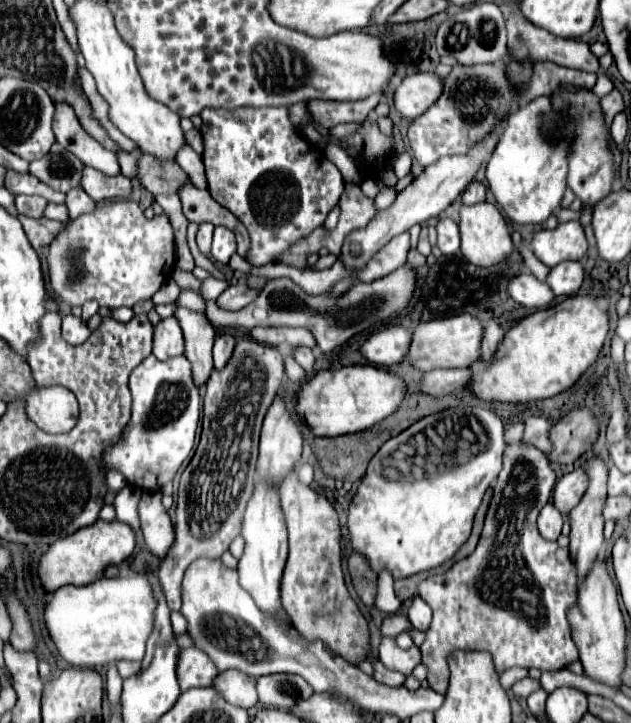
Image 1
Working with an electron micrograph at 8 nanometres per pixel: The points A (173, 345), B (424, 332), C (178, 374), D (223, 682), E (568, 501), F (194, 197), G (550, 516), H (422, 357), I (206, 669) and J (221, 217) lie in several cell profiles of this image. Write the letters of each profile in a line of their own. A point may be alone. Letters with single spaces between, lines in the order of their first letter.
A
B H
C
D
E
F J
G
I

